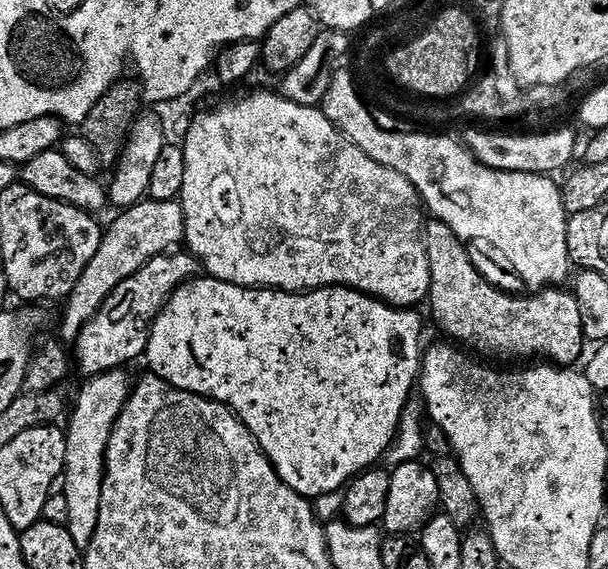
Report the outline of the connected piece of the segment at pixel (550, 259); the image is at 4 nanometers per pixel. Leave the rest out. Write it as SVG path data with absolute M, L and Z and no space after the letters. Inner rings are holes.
M458 157L458 161L454 161L454 177L446 177L446 185L450 185L450 205L446 205L446 201L438 197L438 189L442 189L442 173L438 173L438 181L434 181L434 173L430 173L430 177L418 177L415 187L422 194L425 208L429 212L431 209L438 216L435 218L441 224L448 225L462 242L487 241L492 248L499 249L503 259L522 276L523 283L530 288L527 290L541 291L565 286L572 277L568 249L568 214L563 190L554 181L553 176L540 173L493 171L488 166L481 165L476 158L473 161L462 161L462 157Z

